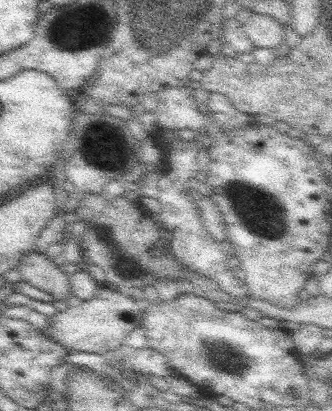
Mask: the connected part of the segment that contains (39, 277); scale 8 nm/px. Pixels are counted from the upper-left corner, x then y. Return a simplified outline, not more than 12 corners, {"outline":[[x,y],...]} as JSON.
{"outline":[[46,252],[25,254],[16,269],[56,300],[75,302],[69,274]]}

